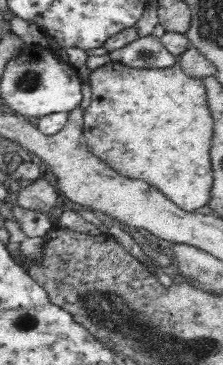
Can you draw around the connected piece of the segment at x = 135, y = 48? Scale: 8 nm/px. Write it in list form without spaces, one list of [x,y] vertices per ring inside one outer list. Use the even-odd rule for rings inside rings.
[[[153,34],[138,38],[135,42],[114,52],[109,52],[112,61],[130,68],[168,68],[174,65],[173,54],[162,45],[160,39]]]

